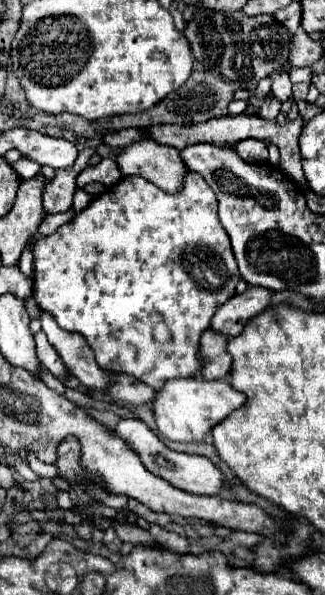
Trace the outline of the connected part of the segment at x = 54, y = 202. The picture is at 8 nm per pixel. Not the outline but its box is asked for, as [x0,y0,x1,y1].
[43,148,95,214]

